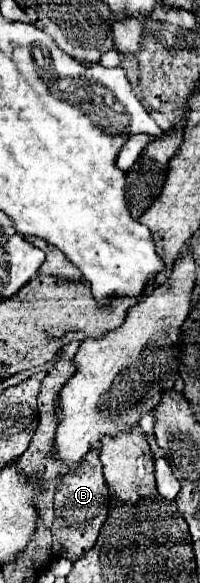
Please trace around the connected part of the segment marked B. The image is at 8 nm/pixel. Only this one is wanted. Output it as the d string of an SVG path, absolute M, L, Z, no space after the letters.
M90 450L78 468L78 474L66 474L66 478L60 480L54 496L54 524L52 524L52 550L58 558L68 558L76 562L82 558L96 542L100 528L108 514L108 490L102 474L102 464L98 458L98 450Z

